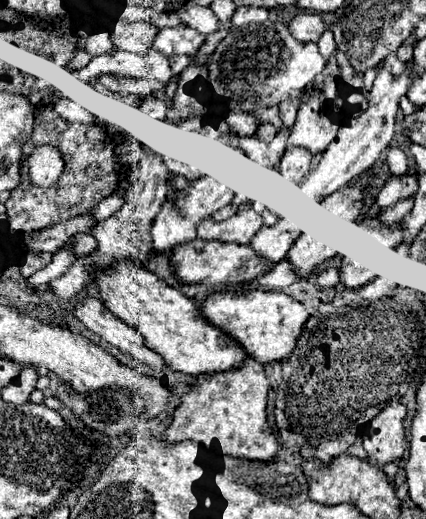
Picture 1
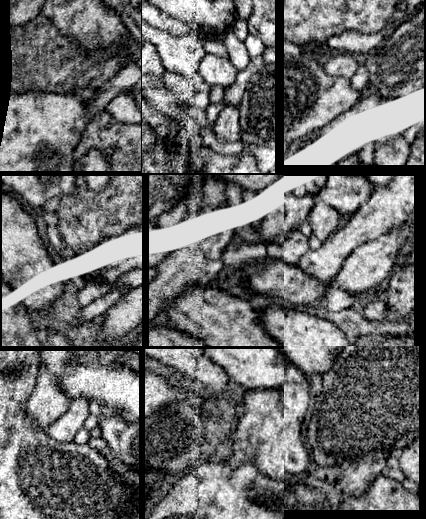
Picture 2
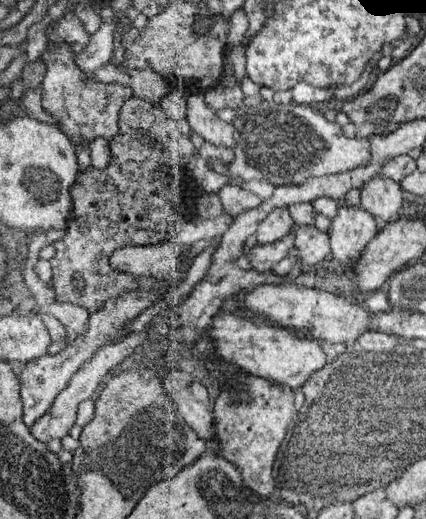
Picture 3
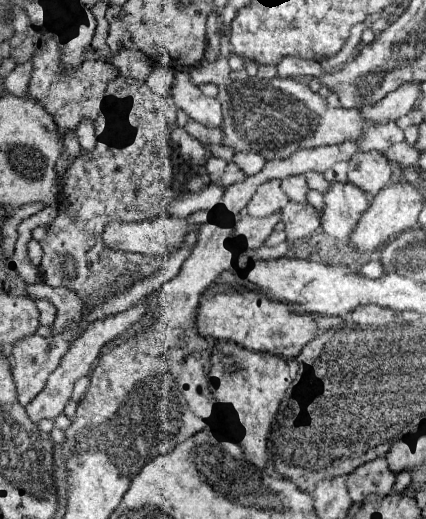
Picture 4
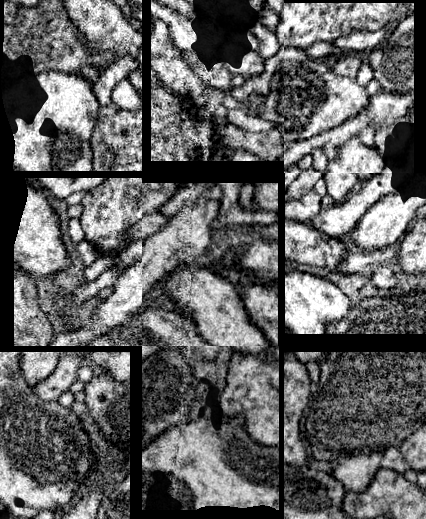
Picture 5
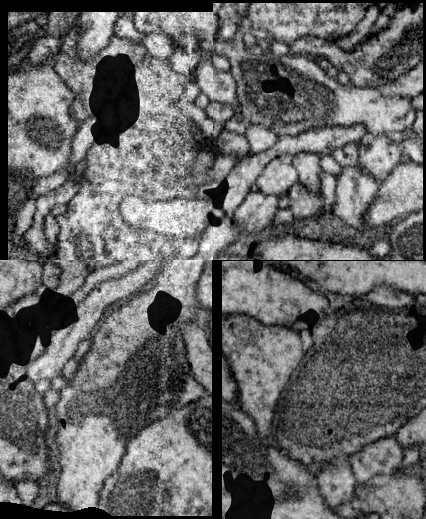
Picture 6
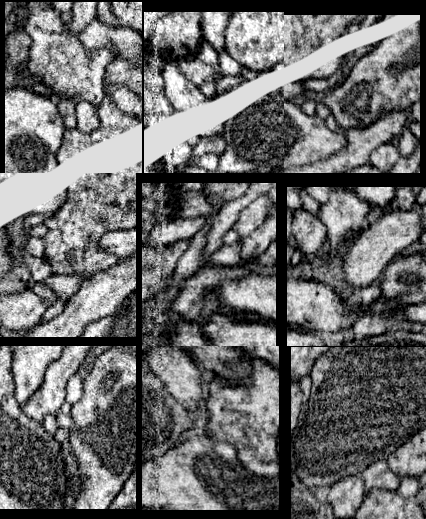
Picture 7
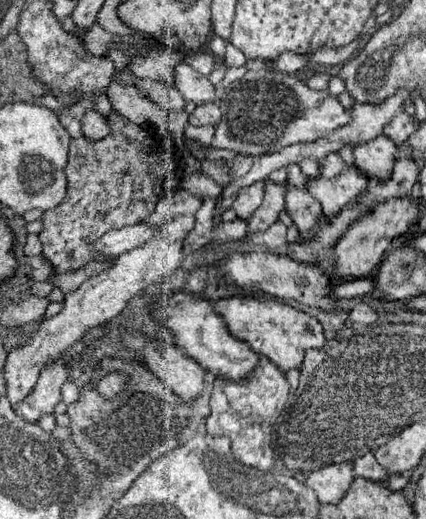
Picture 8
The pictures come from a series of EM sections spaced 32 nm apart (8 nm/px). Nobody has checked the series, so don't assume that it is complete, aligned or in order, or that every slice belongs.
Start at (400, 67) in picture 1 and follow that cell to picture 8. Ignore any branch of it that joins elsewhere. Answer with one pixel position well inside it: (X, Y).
(403, 127)

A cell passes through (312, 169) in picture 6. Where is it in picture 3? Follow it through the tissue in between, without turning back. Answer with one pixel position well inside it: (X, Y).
(303, 213)

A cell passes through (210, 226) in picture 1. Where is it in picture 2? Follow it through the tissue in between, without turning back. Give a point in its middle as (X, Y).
(285, 250)

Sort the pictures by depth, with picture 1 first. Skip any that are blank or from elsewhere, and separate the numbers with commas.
1, 2, 5, 8, 7, 3, 4, 6

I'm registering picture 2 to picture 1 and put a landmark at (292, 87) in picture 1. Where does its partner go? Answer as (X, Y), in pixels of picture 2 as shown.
(321, 118)

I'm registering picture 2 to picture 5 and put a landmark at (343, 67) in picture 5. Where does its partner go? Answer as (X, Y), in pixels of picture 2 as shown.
(338, 68)

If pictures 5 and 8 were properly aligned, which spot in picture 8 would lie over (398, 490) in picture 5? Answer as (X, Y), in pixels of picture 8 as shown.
(372, 496)

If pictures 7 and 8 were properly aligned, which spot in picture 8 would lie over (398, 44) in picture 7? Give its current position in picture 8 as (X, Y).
(421, 16)

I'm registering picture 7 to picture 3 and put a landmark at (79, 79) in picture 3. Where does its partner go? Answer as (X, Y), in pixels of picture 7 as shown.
(65, 47)

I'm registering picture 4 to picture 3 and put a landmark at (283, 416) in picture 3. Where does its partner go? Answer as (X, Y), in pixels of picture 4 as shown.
(277, 388)

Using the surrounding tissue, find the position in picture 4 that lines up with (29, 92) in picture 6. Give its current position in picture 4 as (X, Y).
(7, 119)

